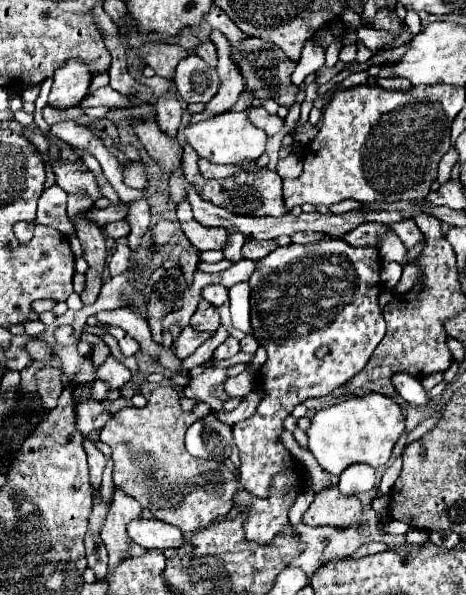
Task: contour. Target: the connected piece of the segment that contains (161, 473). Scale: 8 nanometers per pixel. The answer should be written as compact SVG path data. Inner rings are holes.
M172 386L156 388L144 408L122 408L106 422L100 430L100 440L112 448L114 460L114 484L122 488L128 496L140 502L142 508L148 508L156 520L168 522L182 532L196 532L214 520L226 516L232 508L232 494L238 490L238 478L228 466L216 460L200 460L186 452L184 448L184 432L192 422L204 418L210 412L208 404L198 404L192 412L184 412L180 408L180 392Z

